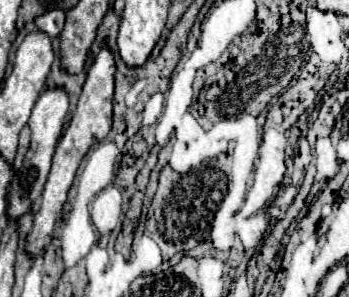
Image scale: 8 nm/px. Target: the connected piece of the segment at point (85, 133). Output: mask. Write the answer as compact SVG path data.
M101 46L101 50L97 52L97 56L95 56L95 60L93 60L93 64L91 64L91 68L87 72L87 80L83 84L77 108L75 108L73 118L71 118L71 124L65 130L63 138L59 140L55 156L53 156L53 166L51 166L51 172L49 172L49 178L47 178L47 184L45 184L39 208L35 212L33 230L27 236L27 250L33 252L33 254L41 254L41 250L45 250L47 242L51 242L51 234L53 234L55 222L57 222L57 218L61 214L63 202L67 200L67 192L69 192L69 188L73 184L75 172L77 172L83 156L87 154L87 150L95 142L103 140L109 134L109 130L111 130L115 72L117 72L117 68L115 68L115 56L113 56L113 52L107 46Z

